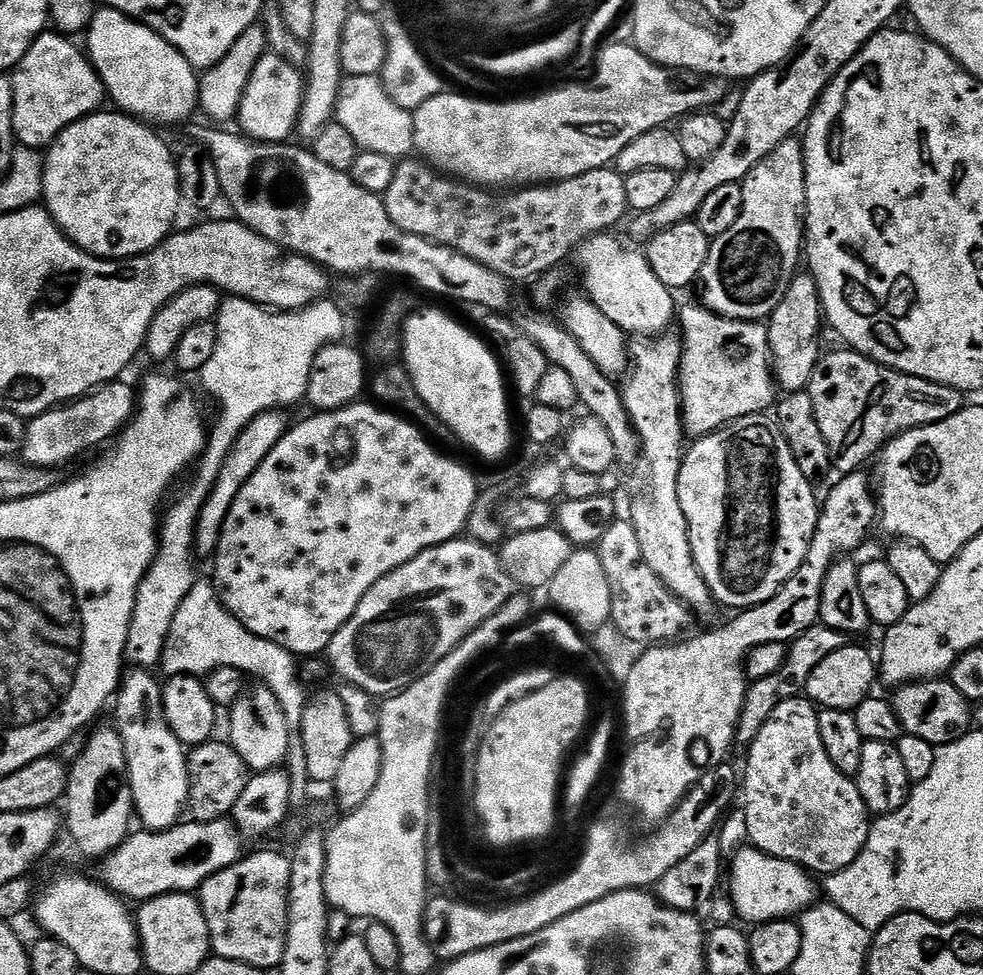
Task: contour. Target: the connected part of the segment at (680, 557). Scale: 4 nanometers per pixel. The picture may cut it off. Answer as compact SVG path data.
M665 334L637 343L640 345L631 349L630 367L622 380L624 406L640 439L640 455L644 464L644 485L632 500L630 519L634 534L638 534L638 546L642 546L646 566L654 570L654 574L687 606L695 619L697 616L704 626L708 626L713 623L711 620L718 611L716 595L710 586L706 586L694 562L686 514L682 514L682 506L678 502L678 474L686 451L678 383L684 346L679 335L672 335Z

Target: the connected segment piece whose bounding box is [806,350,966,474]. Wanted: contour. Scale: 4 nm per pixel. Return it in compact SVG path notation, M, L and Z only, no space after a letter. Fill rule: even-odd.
M843 350L821 355L814 366L814 374L810 378L807 391L810 402L814 402L814 414L818 418L818 427L822 430L822 438L826 438L826 446L830 446L830 458L833 469L837 473L847 474L859 472L868 459L875 457L889 440L909 432L912 428L921 428L927 424L937 424L965 407L965 393L938 382L923 380L917 376L907 376L892 368L880 364L876 360L864 356L861 352Z

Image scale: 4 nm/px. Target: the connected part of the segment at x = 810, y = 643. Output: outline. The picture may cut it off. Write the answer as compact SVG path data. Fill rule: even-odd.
M817 622L813 628L806 630L798 639L788 644L788 657L786 662L774 674L768 678L751 681L748 685L748 693L744 695L744 706L740 715L740 724L736 728L736 744L747 746L754 742L758 730L766 726L770 714L782 702L797 699L807 689L810 674L814 674L814 666L822 662L822 658L830 658L834 650L844 648L850 643L849 637L845 633L834 630L830 626Z

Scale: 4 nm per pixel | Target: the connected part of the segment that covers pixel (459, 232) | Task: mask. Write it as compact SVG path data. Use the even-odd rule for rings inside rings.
M404 158L394 170L394 182L385 190L382 197L390 222L406 234L433 240L455 248L466 258L474 258L482 266L494 270L505 280L528 280L539 278L556 270L564 259L571 257L576 247L591 236L607 233L630 209L626 202L626 182L615 167L595 168L581 176L569 180L557 180L539 186L525 186L507 194L493 194L481 191L479 187L441 174L437 169L419 159Z

